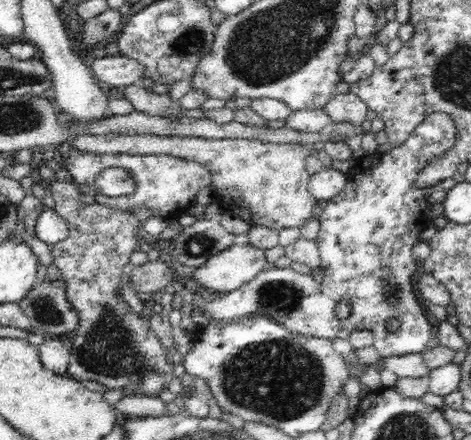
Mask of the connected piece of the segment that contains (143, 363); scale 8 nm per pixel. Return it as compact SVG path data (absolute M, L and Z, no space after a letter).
M64 176L55 177L49 183L47 194L54 199L56 213L68 223L68 236L50 249L53 263L66 279L69 300L78 309L80 318L79 328L67 339L71 353L66 376L95 380L107 390L123 388L123 396L157 396L172 382L176 372L169 362L170 353L150 329L151 314L134 314L123 297L118 297L122 270L136 250L136 234L153 215L152 210L137 206L128 212L96 202L83 204L76 184Z

